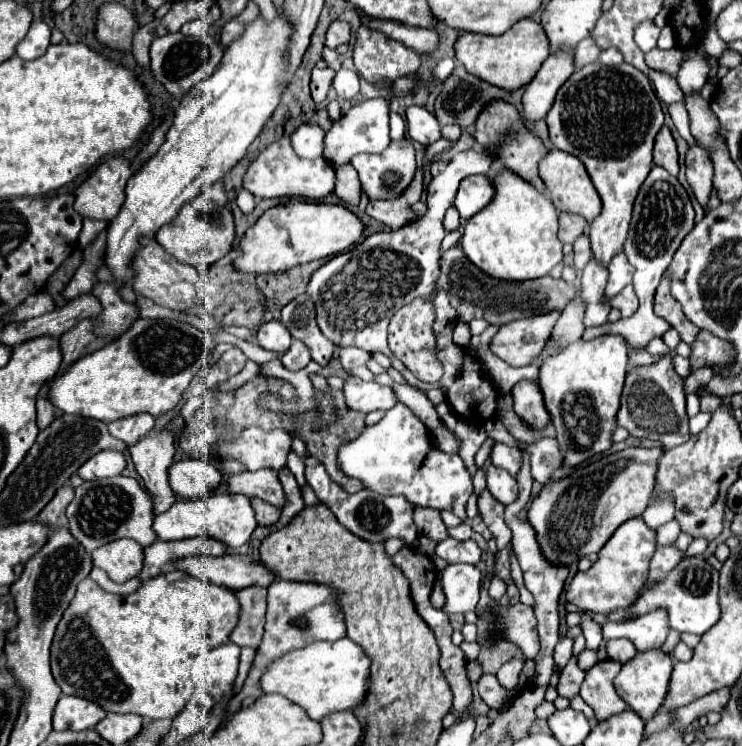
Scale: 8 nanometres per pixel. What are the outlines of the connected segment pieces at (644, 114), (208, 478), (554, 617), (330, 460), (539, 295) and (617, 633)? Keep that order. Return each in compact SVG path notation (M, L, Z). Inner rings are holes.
M600 62L578 68L564 82L552 110L546 116L550 142L574 154L590 174L590 180L600 194L602 214L598 214L588 230L594 258L608 266L614 254L624 246L628 234L632 204L648 176L648 156L652 156L654 136L664 126L664 112L658 96L646 74L632 64L606 66Z
M188 458L174 462L168 468L170 474L170 486L178 496L196 500L214 494L220 484L224 482L222 474L218 472L216 466L210 462L198 460L198 458Z
M524 448L522 450L522 468L516 476L516 482L520 486L520 496L510 504L506 506L506 524L510 526L512 530L512 548L514 548L514 554L518 558L518 564L524 572L524 584L526 588L532 592L534 600L536 600L536 606L534 606L534 612L536 612L536 618L538 618L538 636L540 636L540 654L536 656L536 674L534 674L534 682L540 682L540 686L548 686L550 682L550 676L552 676L552 652L554 652L554 646L560 638L558 634L558 628L560 628L560 614L558 614L558 600L560 600L560 594L564 590L564 582L568 578L568 568L562 568L562 566L552 566L550 562L544 562L544 556L540 554L540 546L536 546L536 534L532 530L532 526L528 526L526 520L520 520L518 518L518 512L520 508L524 508L530 500L530 492L532 492L532 482L534 478L530 476L530 458L528 458L528 452Z
M332 388L332 396L336 400L340 420L326 426L326 428L322 428L322 430L318 430L318 432L310 430L310 454L316 454L318 458L322 458L322 464L326 466L330 478L336 484L340 484L348 492L360 492L362 482L356 480L356 478L346 478L346 474L340 470L340 466L338 466L338 448L344 442L350 442L350 440L360 436L360 432L366 426L366 422L364 422L366 414L348 408L346 402L344 402L344 392L342 390Z
M452 246L446 254L442 254L442 274L438 280L438 288L446 290L450 304L458 312L458 320L470 322L472 318L482 318L492 326L504 326L508 322L520 320L524 316L542 314L544 310L564 308L576 294L576 286L564 282L562 278L556 280L552 276L542 276L536 280L524 282L504 282L488 276L478 266L472 266L468 256L460 246Z
M656 608L640 618L628 620L628 622L604 622L602 624L602 634L604 640L598 648L598 658L606 658L606 640L610 638L628 638L634 642L634 646L642 652L646 650L660 650L662 644L666 642L666 636L670 632L668 624L668 612L662 608Z

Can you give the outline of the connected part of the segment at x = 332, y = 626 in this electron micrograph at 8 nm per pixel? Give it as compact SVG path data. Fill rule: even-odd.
M274 580L268 586L268 594L266 594L266 602L268 602L268 610L266 610L266 632L262 638L262 644L256 652L254 658L254 666L242 686L242 690L230 698L230 702L226 704L226 714L222 718L224 726L234 712L240 710L242 700L252 696L252 698L260 698L264 692L260 688L260 678L264 674L264 670L268 668L270 662L274 662L276 658L296 650L296 648L304 648L312 642L318 640L340 640L346 636L346 622L344 622L344 612L338 604L338 594L332 586L326 584L316 584L316 582L290 582L290 580Z

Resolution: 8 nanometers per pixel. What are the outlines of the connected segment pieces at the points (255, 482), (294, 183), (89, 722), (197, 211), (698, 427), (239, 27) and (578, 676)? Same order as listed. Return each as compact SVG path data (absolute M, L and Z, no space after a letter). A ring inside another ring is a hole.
M262 468L250 474L236 474L228 478L228 490L232 494L258 496L274 506L284 506L284 490L274 468Z
M284 136L278 142L270 144L260 156L248 166L244 174L244 190L252 192L258 198L276 198L276 196L304 196L310 200L324 198L334 190L334 168L324 160L304 160L292 150L290 138Z
M62 696L54 710L54 730L88 730L104 716L106 712L86 698Z
M198 196L194 202L182 206L176 218L156 232L156 240L178 262L184 262L188 266L212 266L232 248L234 218L228 208L218 208L206 196Z
M702 412L702 414L696 414L694 418L690 418L690 432L692 432L692 434L702 432L702 430L708 426L711 418L712 414L708 414L708 412Z
M228 22L224 28L222 28L222 34L220 34L220 46L226 48L232 40L240 38L244 34L244 24L238 24L238 22Z
M572 656L560 672L560 682L556 686L558 694L566 696L566 698L574 698L580 692L580 684L584 682L584 674L586 672L578 668L578 658Z

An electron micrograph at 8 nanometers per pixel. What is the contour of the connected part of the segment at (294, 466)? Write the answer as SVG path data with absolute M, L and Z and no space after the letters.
M290 452L288 456L288 468L294 474L298 484L302 486L302 484L306 484L306 479L304 476L305 471L305 461L301 460L299 455L294 452Z

